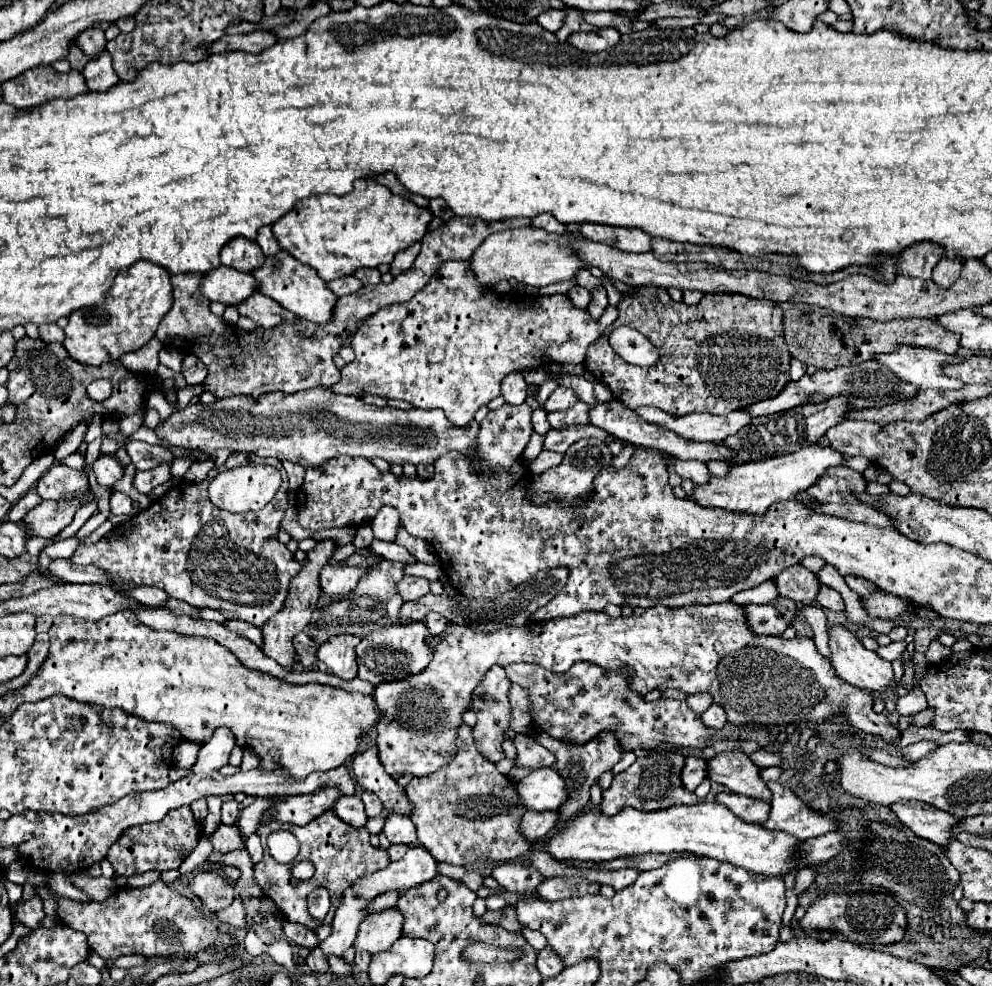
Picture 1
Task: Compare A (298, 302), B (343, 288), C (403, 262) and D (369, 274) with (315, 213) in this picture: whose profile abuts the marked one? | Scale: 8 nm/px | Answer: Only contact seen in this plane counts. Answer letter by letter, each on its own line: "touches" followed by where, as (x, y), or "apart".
A: touches (305, 264)
B: touches (339, 277)
C: touches (402, 250)
D: touches (364, 267)

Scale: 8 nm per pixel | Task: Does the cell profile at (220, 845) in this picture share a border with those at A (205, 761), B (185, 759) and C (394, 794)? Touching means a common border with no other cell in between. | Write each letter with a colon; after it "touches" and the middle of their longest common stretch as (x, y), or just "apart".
A: apart
B: apart
C: apart

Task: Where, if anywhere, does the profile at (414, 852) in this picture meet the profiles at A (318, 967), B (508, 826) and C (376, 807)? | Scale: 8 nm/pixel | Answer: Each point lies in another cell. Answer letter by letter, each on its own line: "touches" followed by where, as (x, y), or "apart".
A: touches (322, 951)
B: touches (429, 852)
C: apart

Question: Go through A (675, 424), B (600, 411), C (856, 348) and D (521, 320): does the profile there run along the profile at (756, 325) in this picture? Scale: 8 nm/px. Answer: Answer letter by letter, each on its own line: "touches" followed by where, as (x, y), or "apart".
A: touches (687, 413)
B: touches (624, 404)
C: touches (783, 330)
D: touches (600, 334)

